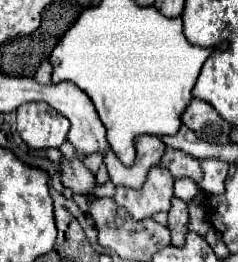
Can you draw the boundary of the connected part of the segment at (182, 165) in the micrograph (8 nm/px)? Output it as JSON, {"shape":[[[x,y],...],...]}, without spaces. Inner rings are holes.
{"shape":[[[166,149],[164,157],[162,157],[162,167],[166,167],[174,179],[180,177],[190,177],[192,181],[200,183],[200,177],[204,175],[200,171],[200,161],[184,151],[176,151],[176,149]]]}

